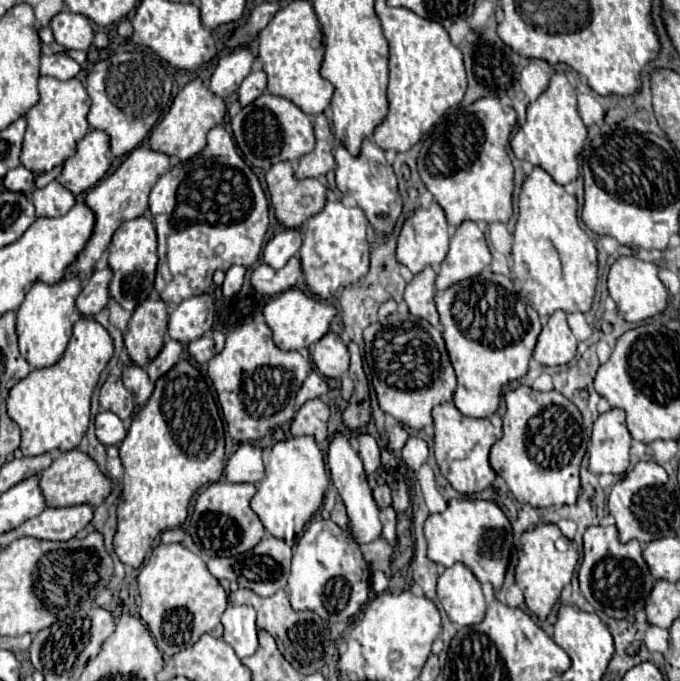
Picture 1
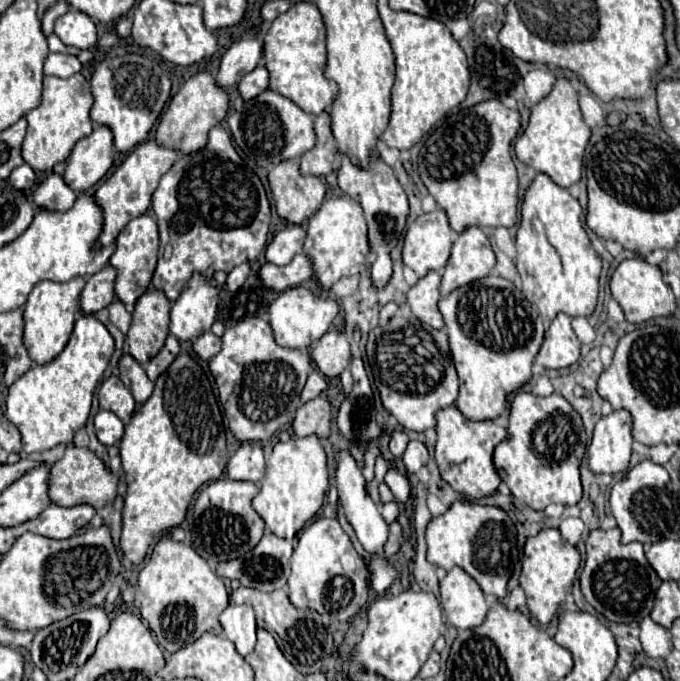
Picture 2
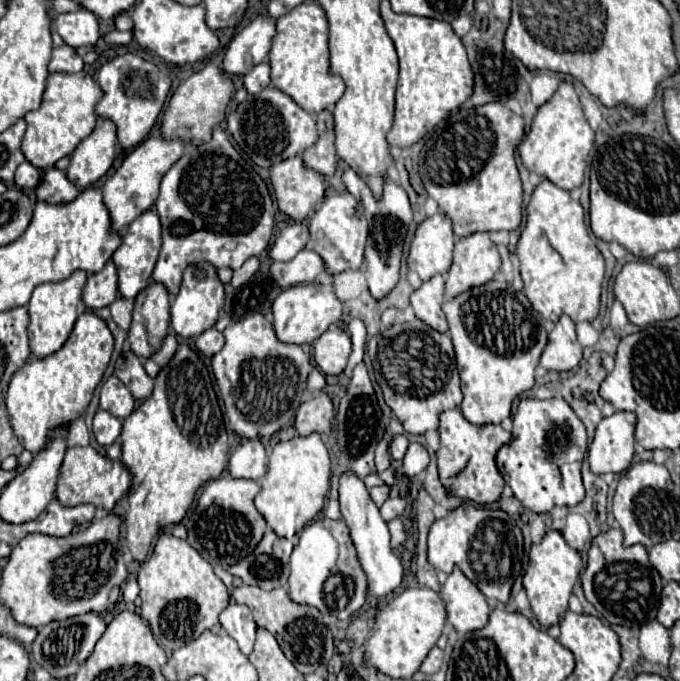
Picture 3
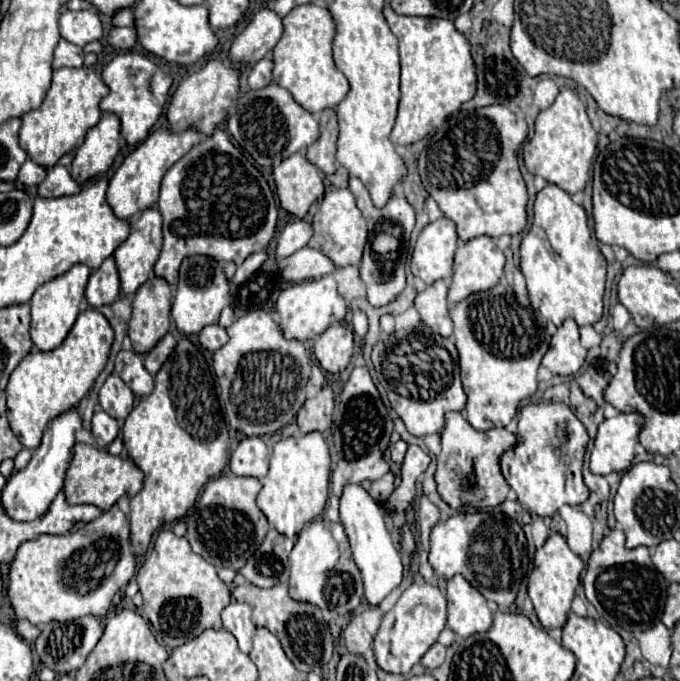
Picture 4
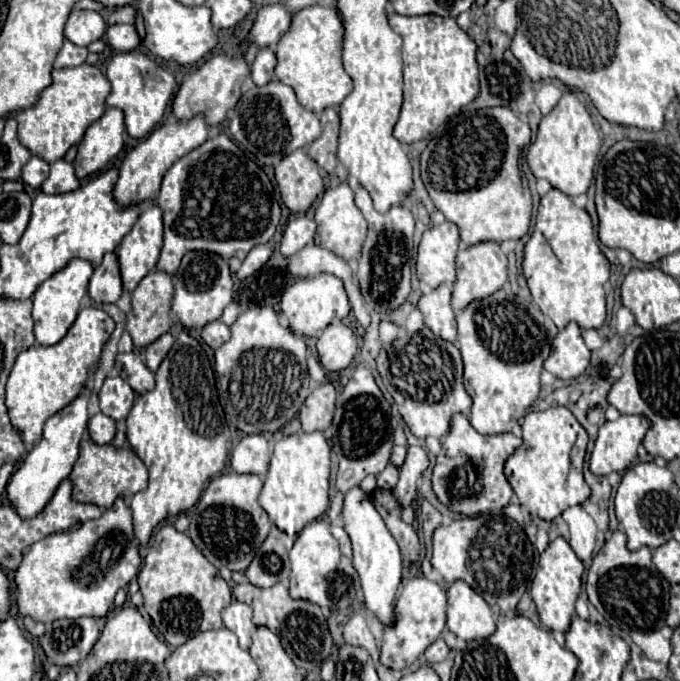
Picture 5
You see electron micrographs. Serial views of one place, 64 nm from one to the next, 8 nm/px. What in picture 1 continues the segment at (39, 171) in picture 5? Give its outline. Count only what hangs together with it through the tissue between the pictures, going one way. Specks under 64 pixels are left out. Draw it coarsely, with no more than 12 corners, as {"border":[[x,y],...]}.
{"border":[[18,166],[4,176],[10,192],[28,192],[34,174]]}

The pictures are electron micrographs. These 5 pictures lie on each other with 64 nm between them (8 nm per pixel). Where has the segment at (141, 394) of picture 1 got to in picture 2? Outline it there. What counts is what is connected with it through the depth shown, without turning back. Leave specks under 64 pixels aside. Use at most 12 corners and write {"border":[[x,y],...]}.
{"border":[[130,354],[122,356],[120,380],[138,404],[152,394],[154,382]]}

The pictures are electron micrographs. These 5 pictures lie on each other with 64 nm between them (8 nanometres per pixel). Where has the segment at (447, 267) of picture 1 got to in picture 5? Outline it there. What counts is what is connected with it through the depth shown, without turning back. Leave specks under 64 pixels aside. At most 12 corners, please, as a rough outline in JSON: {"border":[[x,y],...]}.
{"border":[[496,242],[456,256],[452,308],[496,292],[506,280],[506,254]]}

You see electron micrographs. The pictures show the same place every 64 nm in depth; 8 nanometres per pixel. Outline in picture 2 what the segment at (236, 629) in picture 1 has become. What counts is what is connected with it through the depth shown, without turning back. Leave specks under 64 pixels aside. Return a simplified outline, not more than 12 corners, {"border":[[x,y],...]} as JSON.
{"border":[[230,604],[220,616],[240,656],[256,646],[252,608]]}

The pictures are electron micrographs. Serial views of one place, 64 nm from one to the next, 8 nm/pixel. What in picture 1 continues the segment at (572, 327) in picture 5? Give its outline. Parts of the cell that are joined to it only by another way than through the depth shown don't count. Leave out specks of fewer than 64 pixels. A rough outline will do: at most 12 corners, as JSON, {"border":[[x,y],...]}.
{"border":[[556,310],[542,326],[532,356],[560,366],[578,340]]}

